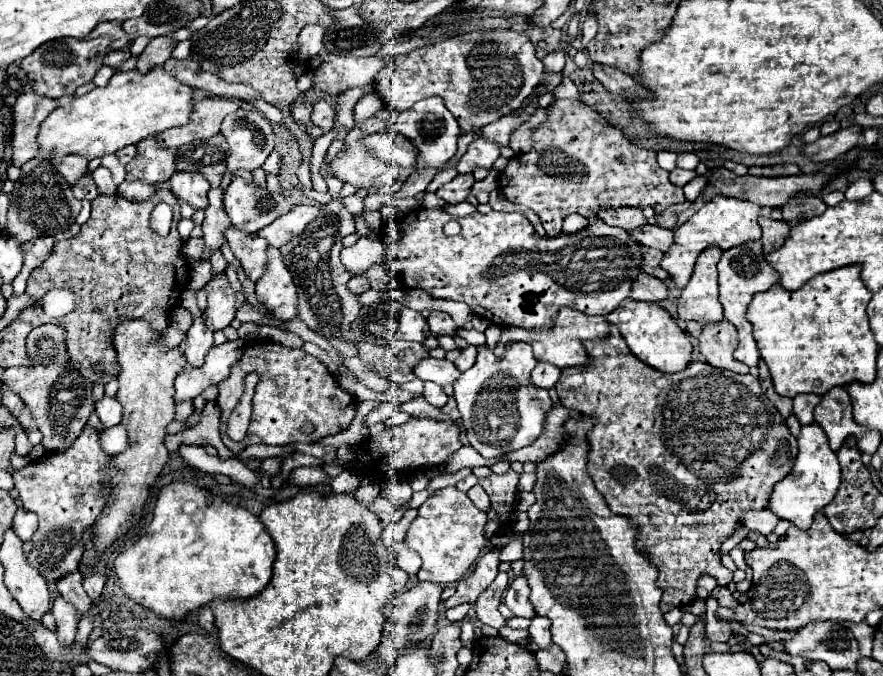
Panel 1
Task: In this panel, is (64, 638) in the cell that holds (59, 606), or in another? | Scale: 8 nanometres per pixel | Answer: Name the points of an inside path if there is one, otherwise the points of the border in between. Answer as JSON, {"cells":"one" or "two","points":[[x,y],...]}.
{"cells":"one","points":[[71,622]]}

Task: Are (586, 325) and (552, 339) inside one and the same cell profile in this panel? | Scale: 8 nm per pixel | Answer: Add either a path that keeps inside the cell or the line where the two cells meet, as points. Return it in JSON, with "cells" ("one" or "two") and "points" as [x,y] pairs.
{"cells":"one","points":[[569,331]]}

